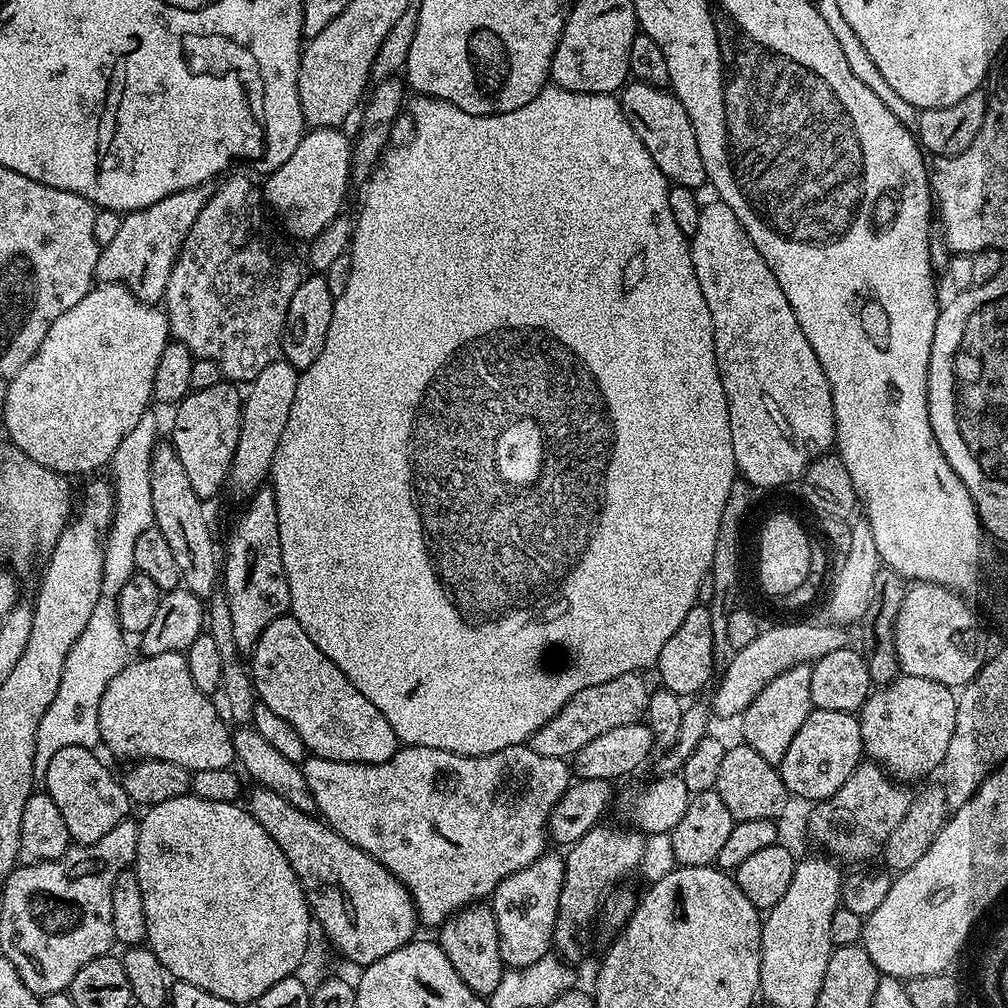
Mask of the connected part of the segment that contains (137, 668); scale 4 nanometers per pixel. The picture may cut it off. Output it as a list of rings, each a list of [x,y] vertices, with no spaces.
[[[163,652],[157,656],[141,655],[139,659],[125,663],[121,672],[110,682],[110,686],[106,686],[106,694],[102,694],[102,702],[98,706],[100,744],[108,747],[114,755],[128,760],[127,762],[165,760],[189,770],[232,768],[236,758],[232,732],[227,728],[229,725],[221,709],[216,709],[208,701],[211,700],[209,693],[194,686],[187,655],[183,652]]]

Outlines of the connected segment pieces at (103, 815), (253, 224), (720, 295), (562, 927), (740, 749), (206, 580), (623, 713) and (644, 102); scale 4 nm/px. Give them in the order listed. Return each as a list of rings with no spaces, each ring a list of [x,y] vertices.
[[[66,746],[66,750],[58,750],[54,758],[50,758],[50,766],[46,766],[46,778],[42,788],[62,813],[66,822],[69,837],[76,844],[93,844],[98,838],[106,838],[114,826],[129,819],[130,801],[123,783],[112,777],[112,772],[96,757],[91,748],[82,746]]]
[[[231,176],[227,177],[229,180],[217,192],[213,191],[209,195],[206,206],[202,206],[202,210],[198,214],[194,226],[190,226],[186,242],[180,247],[180,255],[176,257],[176,265],[172,267],[170,282],[166,282],[162,308],[168,318],[168,330],[171,339],[175,343],[186,346],[186,350],[190,350],[195,359],[209,360],[217,364],[220,368],[220,375],[225,381],[241,382],[240,380],[246,380],[245,382],[252,382],[258,378],[258,374],[262,373],[262,370],[265,370],[266,366],[270,366],[281,355],[280,343],[282,342],[282,334],[284,333],[286,310],[290,310],[290,298],[294,298],[294,290],[298,290],[302,273],[300,273],[299,266],[296,265],[295,258],[288,253],[287,246],[280,241],[281,233],[279,231],[276,233],[272,229],[273,221],[266,211],[266,201],[258,184],[255,184],[252,180],[247,180],[244,176]]]
[[[718,198],[713,199],[713,204],[705,203],[700,210],[698,218],[698,230],[690,238],[690,247],[692,249],[692,261],[694,262],[694,274],[698,278],[698,286],[702,286],[702,298],[706,298],[706,306],[710,306],[710,318],[714,326],[714,354],[718,362],[718,370],[722,378],[724,393],[728,399],[728,417],[730,418],[730,438],[734,446],[734,458],[739,475],[752,485],[753,489],[760,488],[780,488],[783,484],[788,484],[791,480],[799,481],[804,473],[808,471],[809,464],[818,456],[823,456],[833,447],[836,439],[836,419],[834,418],[834,406],[832,405],[832,395],[826,374],[806,338],[802,334],[802,326],[798,326],[798,318],[794,318],[794,310],[790,302],[786,302],[786,294],[782,294],[782,286],[778,286],[778,278],[766,266],[762,254],[750,242],[742,222],[738,222],[738,214],[730,210]]]
[[[608,822],[601,823],[567,849],[556,929],[552,934],[555,951],[565,961],[583,958],[584,947],[588,944],[588,927],[601,911],[602,901],[619,885],[616,884],[619,880],[626,879],[644,860],[645,833],[635,827],[627,827],[611,828]]]
[[[745,743],[724,749],[714,791],[718,798],[722,798],[722,802],[726,802],[726,810],[730,810],[733,821],[754,818],[776,820],[790,801],[790,793],[782,782],[779,767],[766,762],[758,750]]]
[[[164,442],[152,453],[152,465],[150,466],[150,494],[154,501],[154,518],[156,519],[155,528],[166,538],[171,552],[178,565],[183,587],[201,598],[208,598],[212,592],[212,583],[218,580],[218,544],[212,541],[212,528],[208,525],[208,516],[204,513],[206,508],[205,501],[194,494],[194,486],[190,486],[190,477],[186,474],[182,462],[178,462],[178,454],[173,450],[171,443]]]
[[[639,671],[618,674],[618,678],[610,678],[610,682],[598,682],[598,686],[586,686],[586,690],[578,690],[550,718],[550,722],[543,724],[537,732],[526,742],[534,754],[542,754],[546,758],[568,760],[576,755],[586,742],[598,738],[598,734],[606,734],[606,730],[618,730],[618,726],[630,726],[643,721],[648,710],[650,687],[643,680]]]
[[[639,82],[625,83],[618,96],[622,106],[622,114],[626,114],[626,122],[634,126],[634,134],[642,138],[642,146],[654,158],[654,166],[662,170],[662,174],[672,184],[700,190],[708,184],[706,166],[702,162],[702,154],[698,154],[698,142],[694,138],[694,126],[686,114],[686,106],[671,91],[655,88]]]

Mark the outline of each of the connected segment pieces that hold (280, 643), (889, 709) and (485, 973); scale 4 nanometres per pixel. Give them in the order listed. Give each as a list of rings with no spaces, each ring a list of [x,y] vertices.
[[[290,614],[274,618],[251,649],[250,675],[259,703],[286,718],[302,738],[311,755],[351,764],[385,764],[398,751],[398,741],[390,722],[382,718],[378,706],[362,698],[351,682],[310,642],[310,634]]]
[[[897,675],[893,684],[877,687],[860,707],[858,719],[864,751],[871,763],[879,765],[900,782],[920,780],[943,765],[946,746],[954,735],[957,693],[921,676]]]
[[[477,902],[462,908],[439,925],[438,932],[439,946],[446,954],[446,958],[450,958],[462,982],[466,982],[466,986],[470,986],[470,990],[481,998],[491,996],[506,971],[502,954],[498,950],[498,928],[491,907]]]

